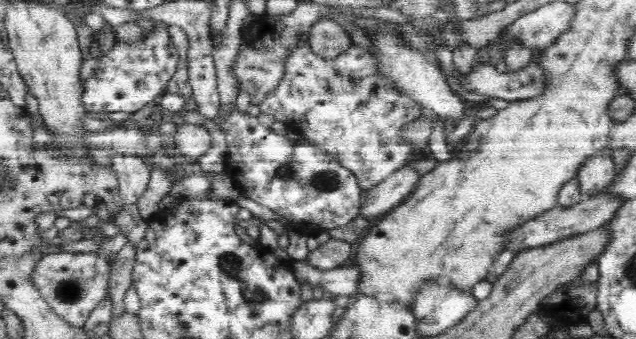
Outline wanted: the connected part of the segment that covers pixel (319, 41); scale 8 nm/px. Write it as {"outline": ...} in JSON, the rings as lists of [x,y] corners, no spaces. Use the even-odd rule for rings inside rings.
{"outline":[[[325,19],[317,21],[312,27],[309,37],[309,46],[315,55],[322,59],[335,60],[351,48],[351,38],[336,21]]]}

